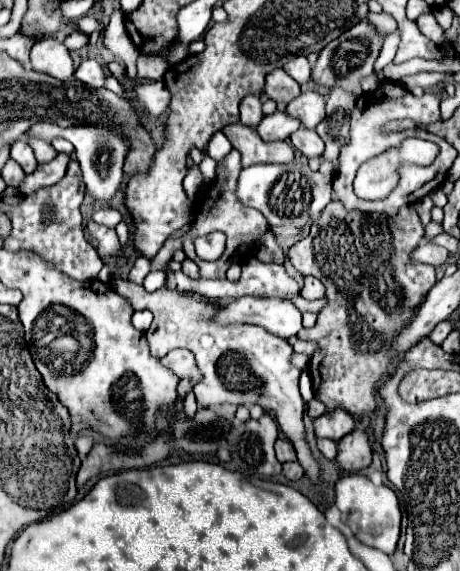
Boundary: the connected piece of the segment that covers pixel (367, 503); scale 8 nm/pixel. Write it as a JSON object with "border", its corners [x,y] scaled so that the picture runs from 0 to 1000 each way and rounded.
{"border":[[[761,828],[735,839],[730,846],[730,888],[743,898],[743,916],[752,916],[770,940],[800,958],[826,961],[839,972],[852,972],[861,965],[861,951],[870,940],[870,884],[861,863],[839,849],[813,849],[800,835]]]}

